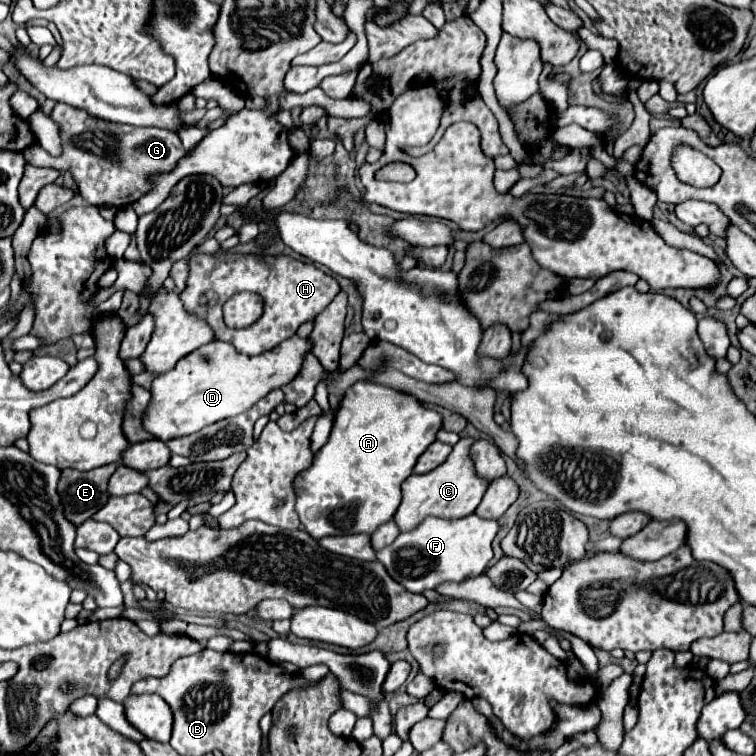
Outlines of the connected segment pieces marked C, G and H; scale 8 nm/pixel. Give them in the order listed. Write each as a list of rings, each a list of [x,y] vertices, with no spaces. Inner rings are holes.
[[[460,438],[460,442],[454,446],[454,450],[450,452],[450,456],[446,458],[444,464],[440,464],[438,468],[434,468],[428,474],[412,474],[404,484],[402,484],[402,504],[394,516],[398,528],[402,532],[412,530],[416,524],[420,524],[420,520],[424,520],[426,516],[444,516],[444,518],[460,518],[460,516],[468,516],[472,514],[486,488],[488,488],[488,480],[480,478],[476,474],[474,462],[470,460],[470,448],[476,442],[476,438]]]
[[[56,104],[52,120],[60,126],[64,156],[54,158],[40,144],[28,148],[24,158],[32,166],[70,170],[76,178],[80,196],[94,206],[130,206],[140,196],[148,194],[152,174],[164,174],[176,168],[178,160],[186,154],[180,138],[174,132],[162,128],[132,128],[128,124],[112,124],[90,116],[86,110],[72,108],[68,104]]]
[[[218,252],[210,256],[190,258],[188,286],[182,292],[182,302],[190,312],[196,312],[202,320],[208,320],[218,340],[230,342],[238,352],[262,354],[272,350],[282,340],[296,334],[298,326],[306,320],[314,320],[341,291],[339,283],[311,263],[294,260],[290,256],[254,256],[254,254],[230,254]],[[236,292],[256,292],[264,300],[264,316],[248,328],[232,330],[222,320],[224,302]]]

